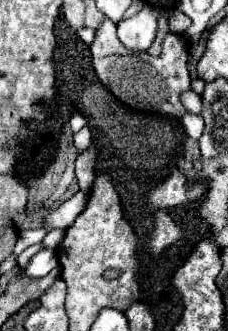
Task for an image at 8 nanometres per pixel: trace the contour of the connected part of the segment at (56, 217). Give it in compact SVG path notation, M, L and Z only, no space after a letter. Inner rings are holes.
M77 192L75 196L71 196L67 202L63 202L55 212L51 212L45 220L45 228L49 230L67 230L75 218L85 210L85 206L89 204L89 194L87 192Z

